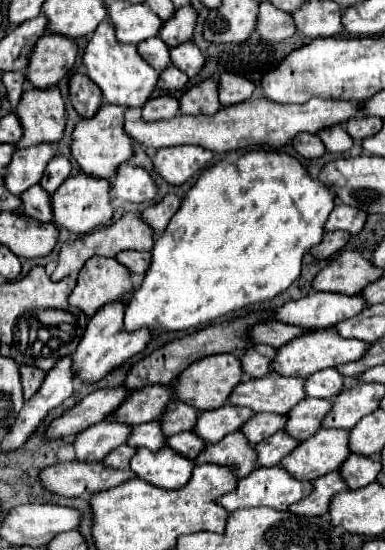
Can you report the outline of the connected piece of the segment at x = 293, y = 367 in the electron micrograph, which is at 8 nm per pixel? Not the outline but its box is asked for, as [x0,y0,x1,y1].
[271,329,369,377]

